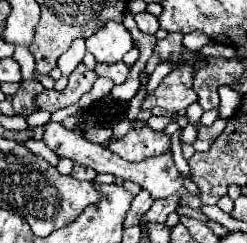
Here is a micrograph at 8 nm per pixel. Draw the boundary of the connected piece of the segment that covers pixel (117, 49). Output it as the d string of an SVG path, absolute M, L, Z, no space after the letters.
M107 21L107 25L87 39L87 51L101 63L117 63L129 49L133 49L131 31L117 21Z

